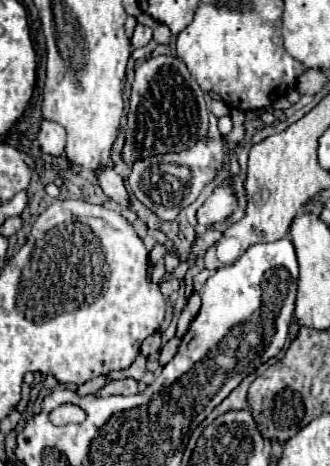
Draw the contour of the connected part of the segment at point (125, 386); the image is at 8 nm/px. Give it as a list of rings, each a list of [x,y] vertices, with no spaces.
[[[122,379],[122,381],[110,381],[106,383],[98,395],[108,397],[108,395],[136,395],[138,393],[138,383],[134,379]]]

